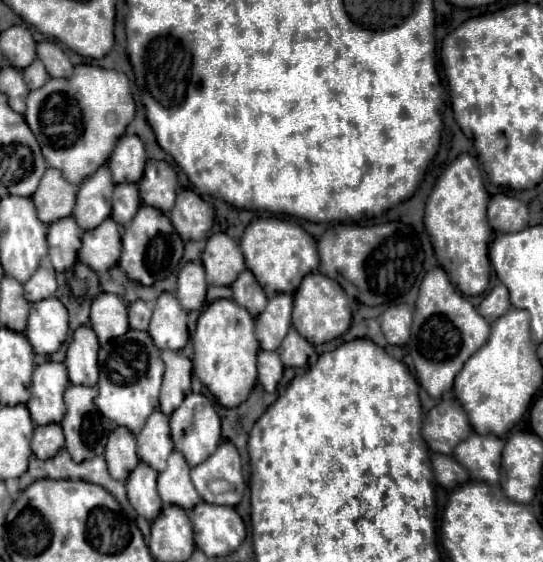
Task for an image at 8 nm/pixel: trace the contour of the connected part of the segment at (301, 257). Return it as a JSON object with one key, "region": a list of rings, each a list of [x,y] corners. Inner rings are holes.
{"region":[[[277,217],[253,219],[241,237],[241,251],[247,269],[257,277],[257,283],[265,289],[267,297],[277,293],[295,293],[301,279],[319,265],[315,239],[301,225]]]}

